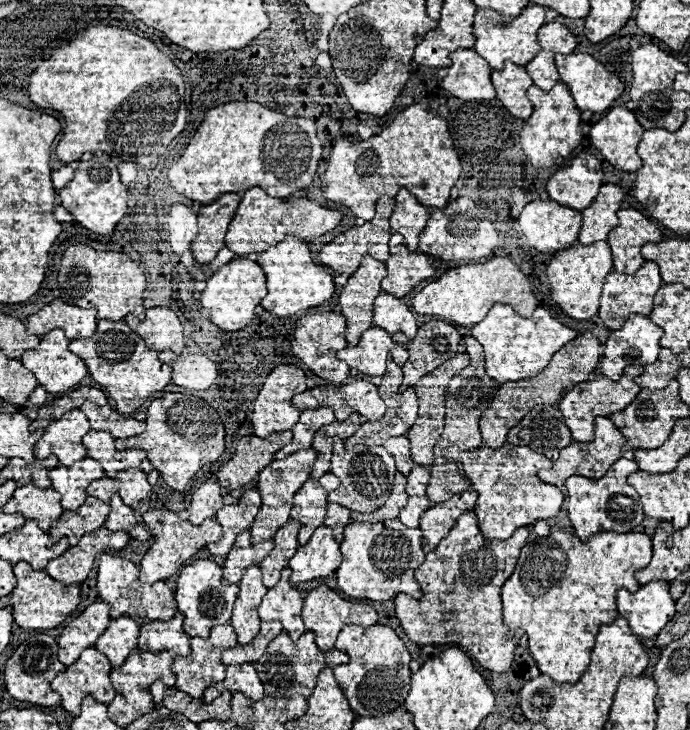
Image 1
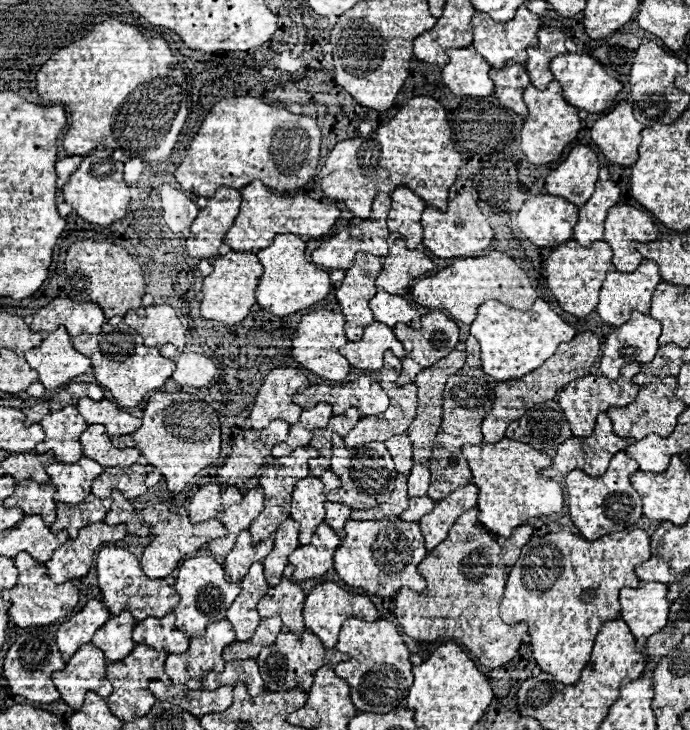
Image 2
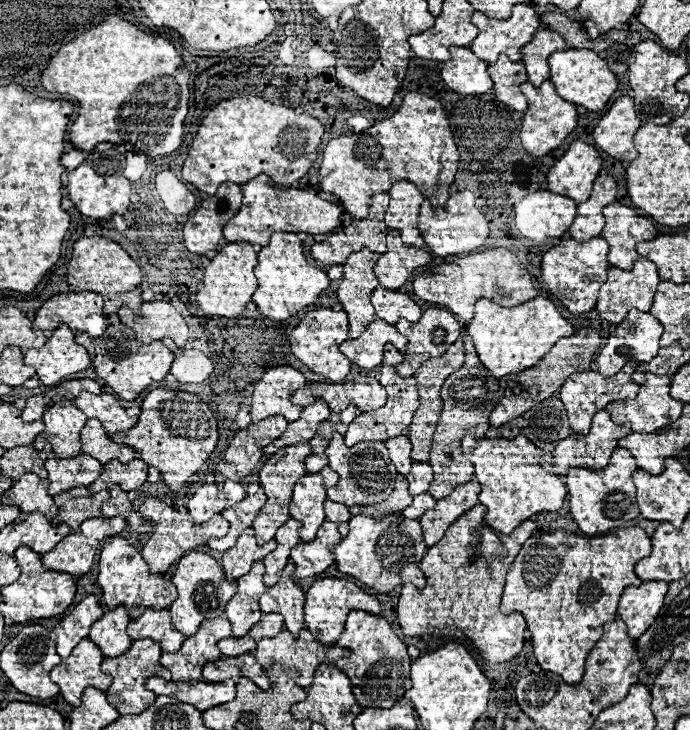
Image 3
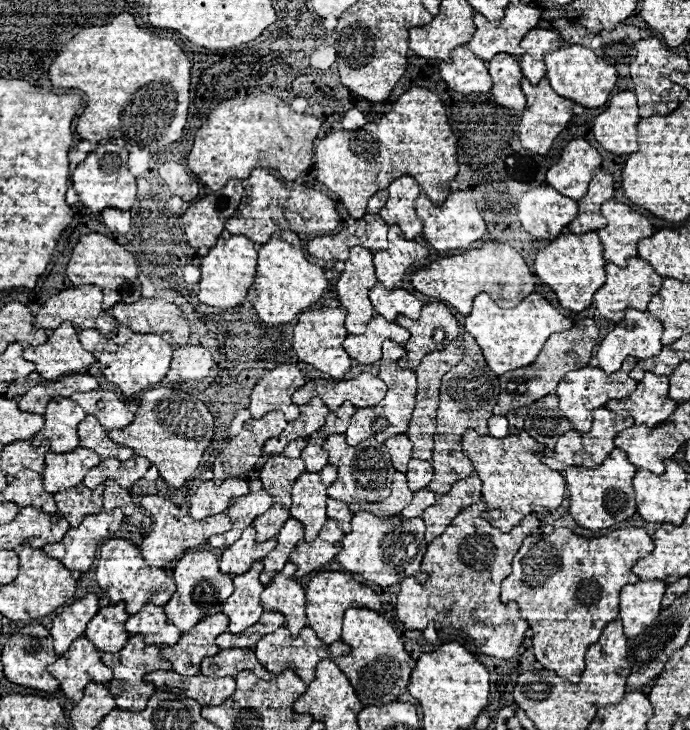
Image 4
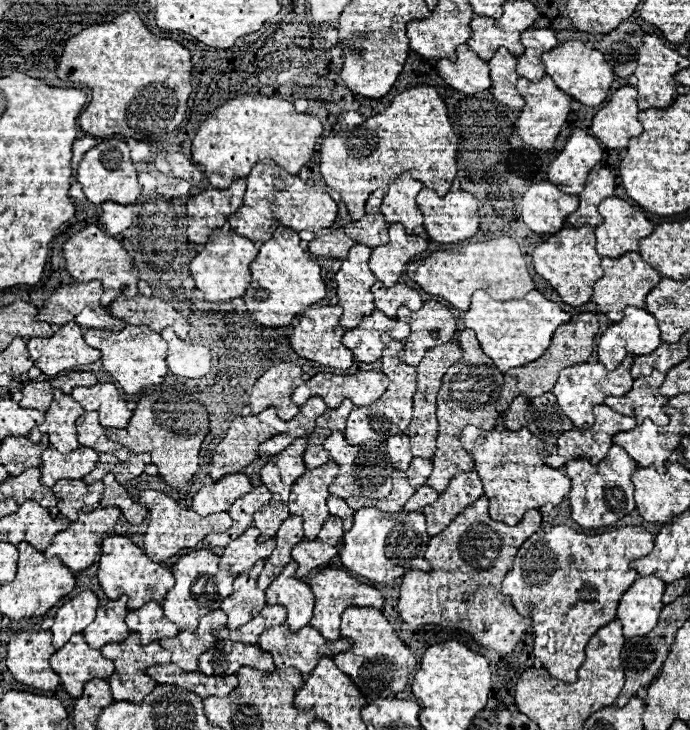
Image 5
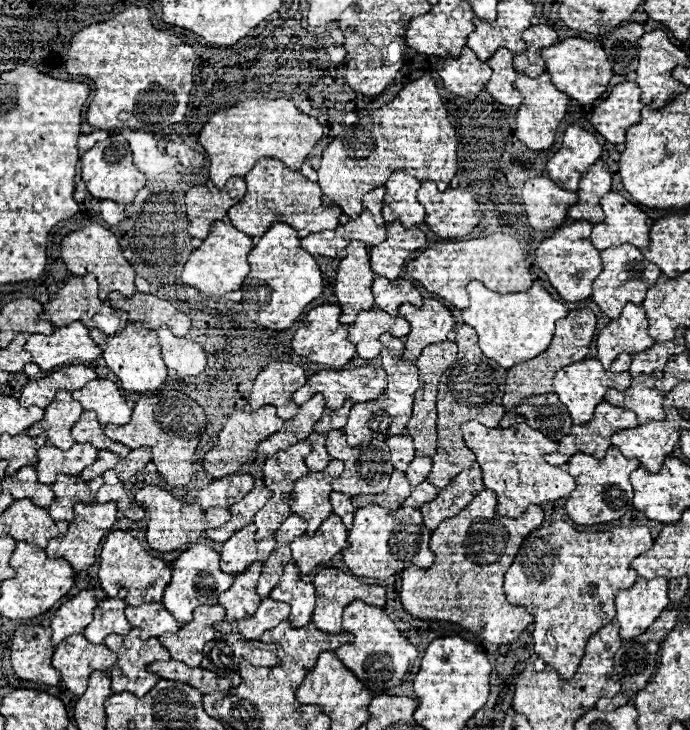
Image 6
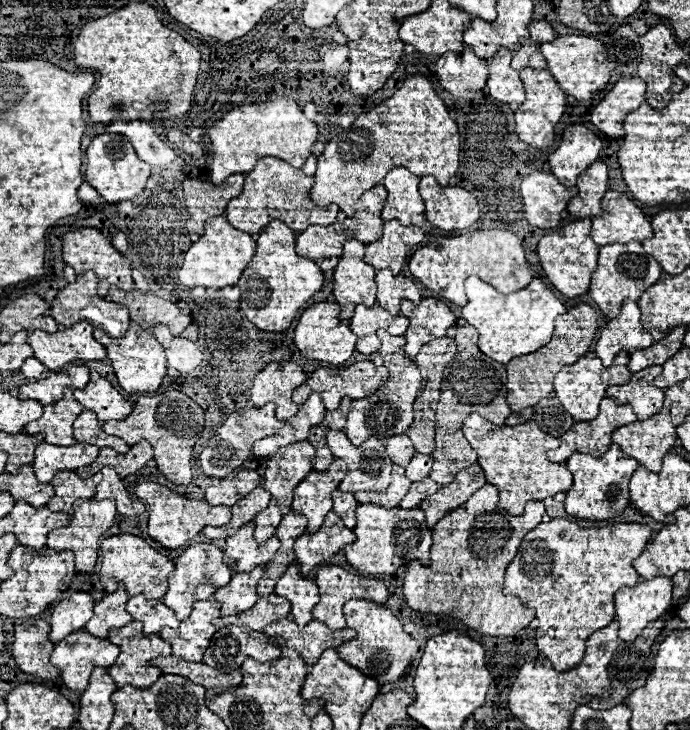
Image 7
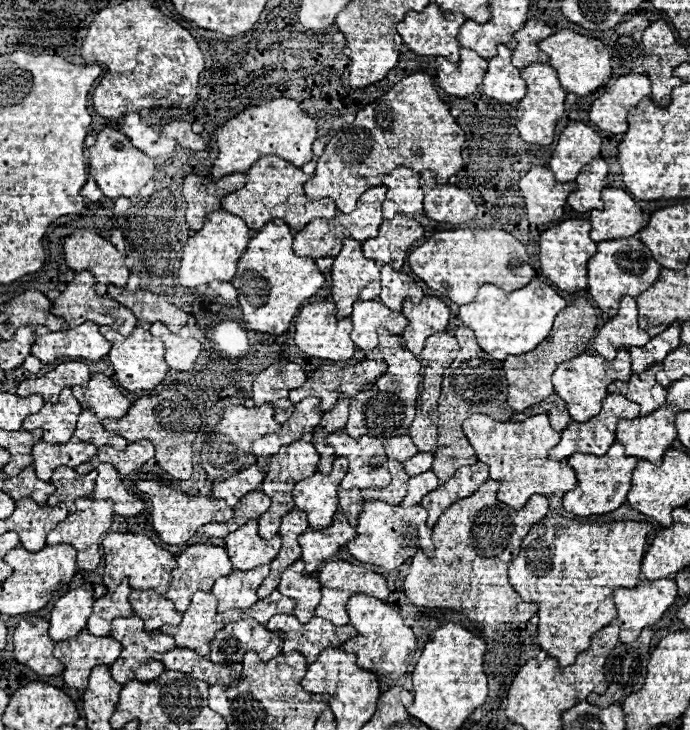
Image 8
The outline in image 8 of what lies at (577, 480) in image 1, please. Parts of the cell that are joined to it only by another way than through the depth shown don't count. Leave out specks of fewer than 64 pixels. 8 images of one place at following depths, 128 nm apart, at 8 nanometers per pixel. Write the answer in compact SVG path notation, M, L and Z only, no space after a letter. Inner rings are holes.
M614 442L610 450L604 456L592 456L592 454L572 454L568 458L568 464L576 472L576 488L564 494L564 510L572 512L576 516L592 516L592 514L608 514L620 508L626 502L626 494L630 490L632 472L638 464L638 460L632 460L624 454L624 446L620 442Z

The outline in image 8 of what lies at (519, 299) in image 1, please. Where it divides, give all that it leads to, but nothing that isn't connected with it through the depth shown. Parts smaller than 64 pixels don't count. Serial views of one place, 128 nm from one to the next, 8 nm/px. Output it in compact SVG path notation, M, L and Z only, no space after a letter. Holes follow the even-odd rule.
M446 230L436 232L422 246L418 246L408 256L412 272L426 282L428 288L438 290L442 296L450 298L454 304L462 306L474 300L476 288L480 284L496 284L506 292L524 288L534 278L534 268L530 266L530 256L522 242L518 242L510 232L504 230Z

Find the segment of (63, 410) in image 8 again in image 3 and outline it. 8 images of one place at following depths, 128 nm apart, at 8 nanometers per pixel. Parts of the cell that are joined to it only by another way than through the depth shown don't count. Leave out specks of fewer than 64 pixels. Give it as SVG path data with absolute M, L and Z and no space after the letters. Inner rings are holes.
M72 400L56 402L44 412L42 420L46 424L46 430L34 440L32 446L36 450L42 450L46 444L50 444L56 458L72 458L82 452L80 428L84 428L88 418L72 404Z

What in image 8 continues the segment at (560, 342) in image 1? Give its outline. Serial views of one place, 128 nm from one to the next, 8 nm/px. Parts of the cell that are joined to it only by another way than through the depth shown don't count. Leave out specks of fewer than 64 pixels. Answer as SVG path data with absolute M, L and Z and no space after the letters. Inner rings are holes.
M532 280L514 292L504 292L494 284L482 284L474 302L460 306L458 316L462 318L464 326L476 332L476 340L486 354L494 356L496 360L506 360L506 356L530 352L540 342L544 342L552 330L556 314L562 308L566 308L566 300L562 296L558 296L548 284Z

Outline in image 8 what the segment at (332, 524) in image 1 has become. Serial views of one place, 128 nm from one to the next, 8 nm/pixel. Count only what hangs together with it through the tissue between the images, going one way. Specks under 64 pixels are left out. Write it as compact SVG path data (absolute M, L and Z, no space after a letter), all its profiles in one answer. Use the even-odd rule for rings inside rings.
M338 488L338 508L340 508L340 512L348 518L348 522L352 524L352 526L356 526L358 524L358 516L360 516L360 512L362 512L362 504L364 504L364 500L362 500L362 496L360 496L360 490L358 488L352 488L352 490L344 490L344 488Z

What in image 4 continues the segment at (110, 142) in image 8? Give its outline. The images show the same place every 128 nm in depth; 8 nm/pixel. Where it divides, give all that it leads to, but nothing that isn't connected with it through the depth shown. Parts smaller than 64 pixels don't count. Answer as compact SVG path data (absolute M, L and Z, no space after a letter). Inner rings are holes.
M100 144L94 152L86 156L82 164L76 166L72 172L72 186L76 194L80 196L80 202L84 208L88 208L94 214L100 214L106 208L118 208L118 210L130 210L132 202L136 202L136 180L126 168L128 152L116 144Z

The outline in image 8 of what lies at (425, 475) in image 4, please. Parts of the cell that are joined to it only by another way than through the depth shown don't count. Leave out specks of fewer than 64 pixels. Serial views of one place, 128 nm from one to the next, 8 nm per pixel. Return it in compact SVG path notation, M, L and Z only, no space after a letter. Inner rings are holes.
M416 454L408 462L404 462L404 470L408 472L408 476L418 476L422 472L428 472L432 468L432 462L434 454Z

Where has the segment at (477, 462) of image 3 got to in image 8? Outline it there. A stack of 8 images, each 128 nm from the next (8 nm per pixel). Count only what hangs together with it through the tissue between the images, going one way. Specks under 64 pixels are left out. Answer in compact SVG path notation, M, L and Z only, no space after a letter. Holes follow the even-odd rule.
M476 414L464 422L464 434L480 462L488 464L490 478L500 482L498 500L520 510L532 494L564 494L576 486L576 474L566 460L548 460L548 450L560 442L560 432L550 428L548 416L530 416L524 422L498 422Z

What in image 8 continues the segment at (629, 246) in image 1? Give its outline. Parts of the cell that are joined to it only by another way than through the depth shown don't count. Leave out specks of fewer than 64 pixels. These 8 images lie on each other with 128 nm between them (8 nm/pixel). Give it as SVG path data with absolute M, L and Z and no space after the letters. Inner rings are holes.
M604 188L602 202L602 210L590 212L590 238L594 242L630 238L636 236L646 226L640 206L628 192L618 188Z

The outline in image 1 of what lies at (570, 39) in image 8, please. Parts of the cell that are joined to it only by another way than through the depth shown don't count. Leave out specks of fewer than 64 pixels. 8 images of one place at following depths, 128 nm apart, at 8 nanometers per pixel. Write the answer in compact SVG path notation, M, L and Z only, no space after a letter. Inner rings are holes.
M558 54L556 56L556 68L560 72L560 78L564 84L568 84L572 96L574 96L574 102L576 106L584 112L584 110L590 110L590 112L604 112L608 108L612 108L612 102L616 98L622 96L624 92L624 82L614 76L612 72L608 72L604 68L604 64L600 64L598 60L594 60L590 54Z

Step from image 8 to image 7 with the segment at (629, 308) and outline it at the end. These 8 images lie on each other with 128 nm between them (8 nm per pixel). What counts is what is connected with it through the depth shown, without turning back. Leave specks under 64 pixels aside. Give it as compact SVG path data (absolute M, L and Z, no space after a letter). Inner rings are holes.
M624 300L622 314L618 318L610 320L606 324L606 328L600 332L594 352L602 360L602 364L608 368L618 352L646 350L652 344L654 344L652 336L644 330L644 326L640 322L638 304L632 300Z

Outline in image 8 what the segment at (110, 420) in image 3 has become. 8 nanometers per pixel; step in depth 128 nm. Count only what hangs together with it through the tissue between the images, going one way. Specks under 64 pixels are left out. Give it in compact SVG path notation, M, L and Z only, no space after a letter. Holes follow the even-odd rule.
M94 374L86 386L72 388L72 394L84 410L92 410L100 420L120 420L132 406L120 388L104 374Z

